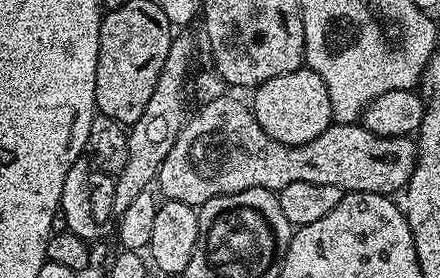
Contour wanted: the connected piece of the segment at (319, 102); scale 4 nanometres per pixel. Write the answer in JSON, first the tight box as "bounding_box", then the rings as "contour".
{"bounding_box":[250,67,332,145],"contour":[[[299,67],[294,73],[282,73],[282,77],[274,77],[262,86],[255,88],[250,106],[258,125],[266,129],[274,141],[282,141],[286,145],[302,145],[306,141],[314,141],[314,137],[322,134],[327,127],[331,127],[332,106],[330,93],[326,93],[326,81],[318,77],[311,67]]]}

